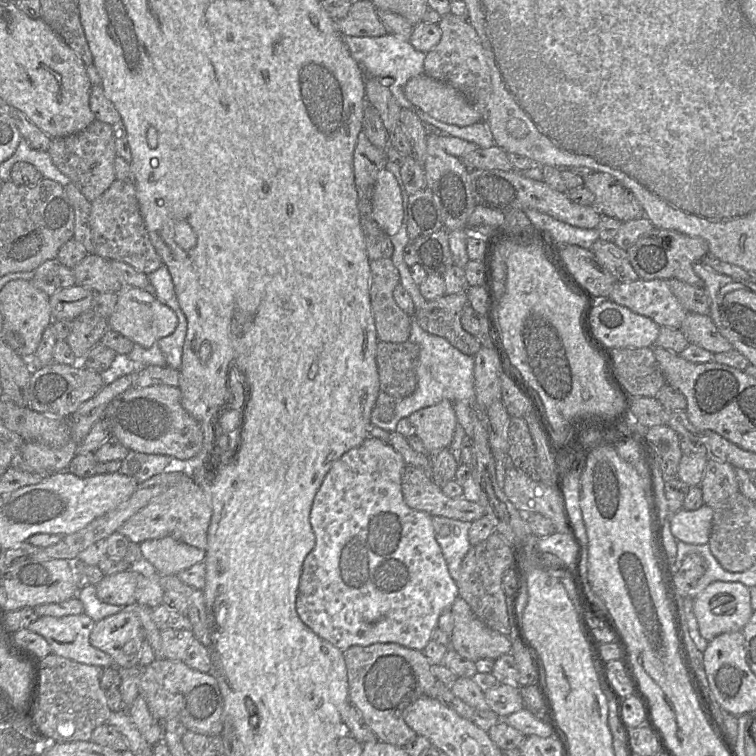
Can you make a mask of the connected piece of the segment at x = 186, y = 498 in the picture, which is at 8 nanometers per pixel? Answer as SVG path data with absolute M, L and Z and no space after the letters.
M184 477L162 494L151 499L145 507L126 520L117 532L137 544L171 536L175 540L205 550L211 516L212 507L204 491L191 477Z

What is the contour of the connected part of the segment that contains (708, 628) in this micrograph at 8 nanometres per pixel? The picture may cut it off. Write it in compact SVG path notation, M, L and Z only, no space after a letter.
M714 581L693 599L693 612L699 633L707 641L723 633L742 631L753 612L749 588L737 581Z

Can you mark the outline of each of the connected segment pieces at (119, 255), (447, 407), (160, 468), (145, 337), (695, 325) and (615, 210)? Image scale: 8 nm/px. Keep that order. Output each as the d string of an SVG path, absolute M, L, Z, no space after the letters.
M115 179L105 192L91 202L89 225L94 254L107 260L126 263L146 275L163 264L150 241L133 181Z
M449 400L422 408L408 416L426 453L437 453L448 448L457 424L453 403Z
M130 450L128 455L121 461L118 472L140 483L164 472L172 459L172 457L166 455L145 454Z
M124 288L112 315L107 319L108 328L116 331L144 348L172 334L177 327L177 316L168 306L162 304L154 294L139 288Z
M688 312L680 330L689 343L714 354L733 349L732 344L719 332L709 315Z
M593 172L583 179L584 186L594 194L591 206L601 216L621 222L645 217L644 209L634 194L612 175Z

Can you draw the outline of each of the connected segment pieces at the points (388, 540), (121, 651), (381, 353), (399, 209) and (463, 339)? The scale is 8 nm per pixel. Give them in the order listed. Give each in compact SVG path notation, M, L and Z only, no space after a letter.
M369 436L360 446L344 453L334 462L314 497L310 511L310 524L316 543L303 563L296 599L296 611L307 627L342 652L352 646L369 646L376 643L396 643L423 651L430 641L432 632L437 627L440 615L445 610L451 610L455 599L459 596L456 582L449 574L442 550L436 541L432 516L426 512L410 508L404 501L401 479L405 466L403 457L389 443Z
M130 606L95 622L89 636L90 644L107 653L118 668L138 666L144 640L140 620Z
M407 340L402 343L378 341L376 363L380 391L402 399L417 387L416 365L419 347Z
M385 168L377 174L373 196L372 217L389 237L396 235L404 216L402 195L394 175Z
M466 293L445 294L426 301L410 316L427 333L445 338L466 355L475 356L482 347L480 342L461 325L463 308L468 304Z

